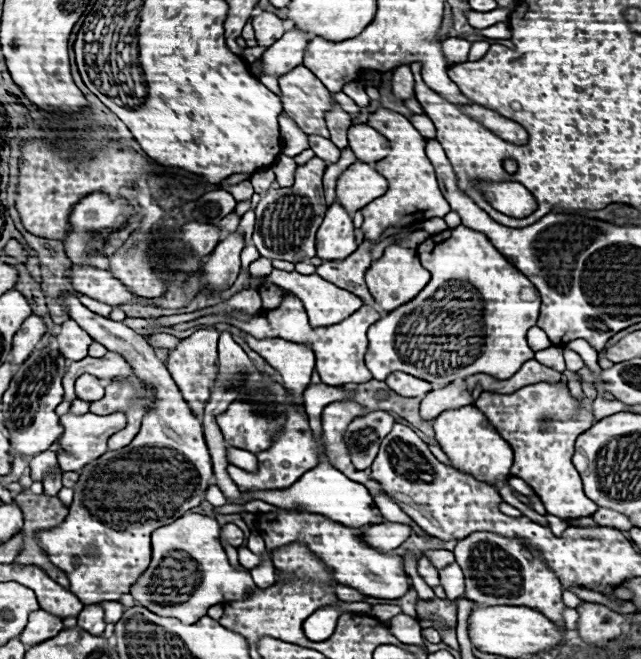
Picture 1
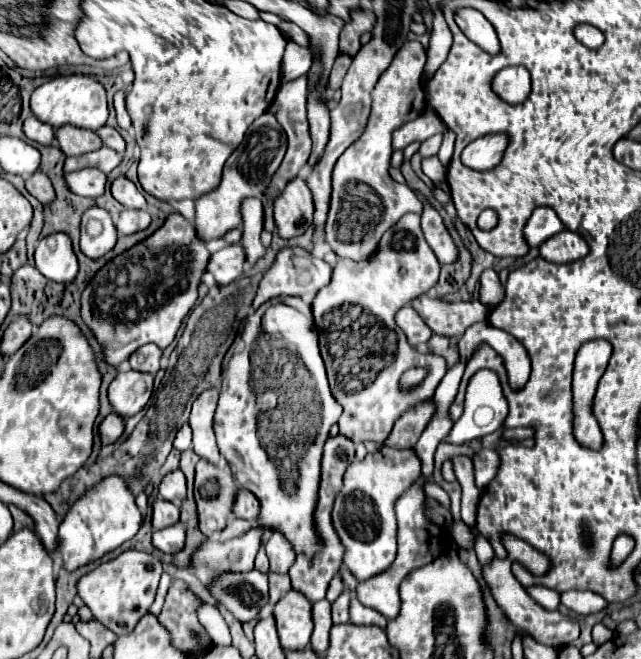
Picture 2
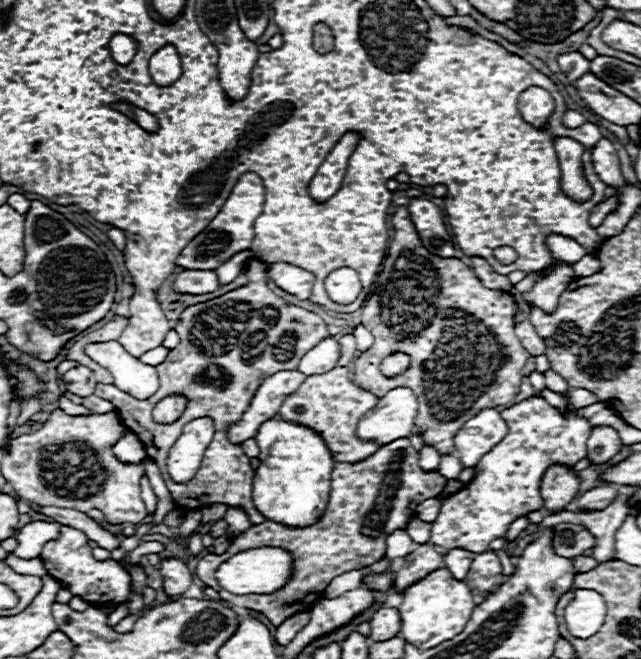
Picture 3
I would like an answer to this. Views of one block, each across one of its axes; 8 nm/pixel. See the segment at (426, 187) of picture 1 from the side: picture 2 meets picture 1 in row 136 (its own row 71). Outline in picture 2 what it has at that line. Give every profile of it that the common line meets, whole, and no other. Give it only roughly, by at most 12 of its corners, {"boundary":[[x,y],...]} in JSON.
{"boundary":[[408,40],[364,134],[332,172],[326,242],[366,260],[416,194],[390,176],[392,132],[426,108],[426,48]]}

